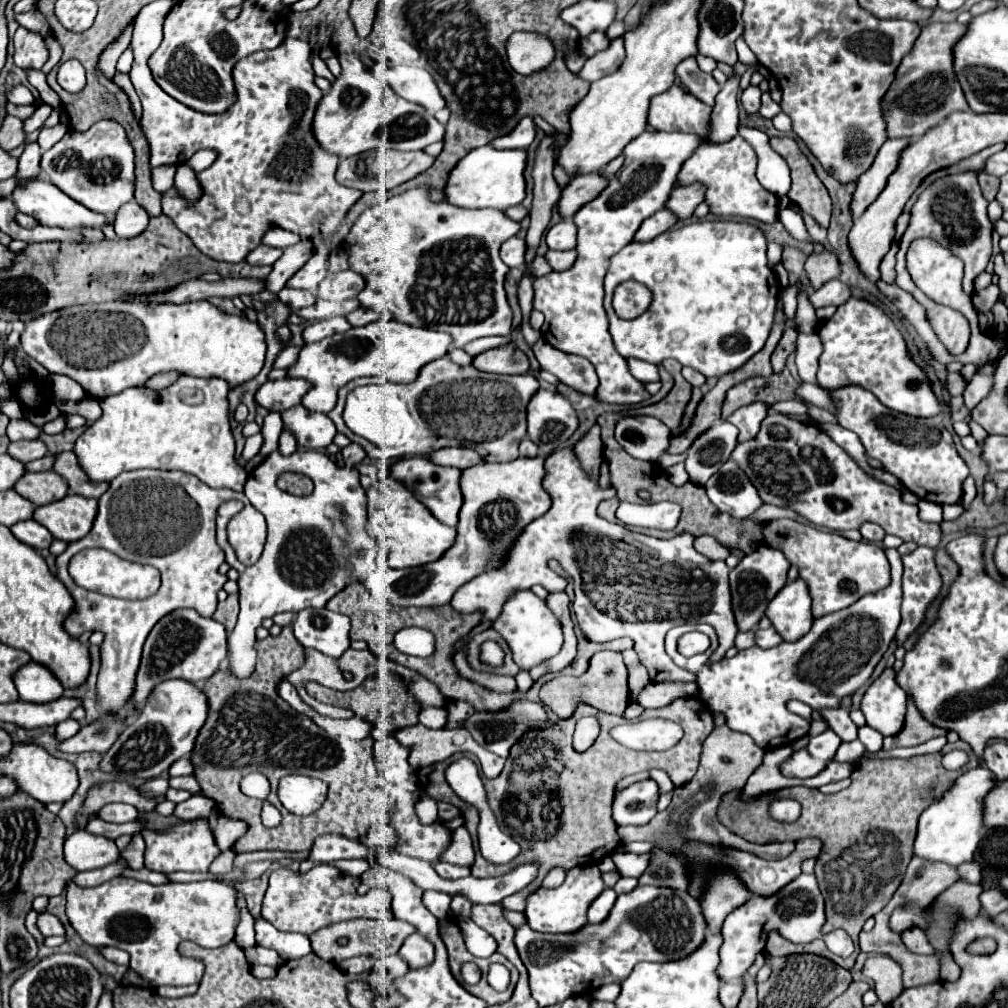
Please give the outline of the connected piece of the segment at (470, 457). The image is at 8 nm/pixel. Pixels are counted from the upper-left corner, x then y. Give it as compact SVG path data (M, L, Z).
M445 447L445 449L431 451L429 459L435 465L449 465L449 467L457 467L457 469L465 469L469 465L481 463L481 457L477 457L477 453L473 453L473 449L461 449L461 447Z

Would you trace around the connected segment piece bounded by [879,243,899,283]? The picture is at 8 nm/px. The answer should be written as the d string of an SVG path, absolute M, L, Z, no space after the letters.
M893 243L891 245L891 249L889 249L889 253L883 257L883 261L881 261L881 279L883 281L889 281L889 283L893 283L895 281L895 253L897 253L897 243Z

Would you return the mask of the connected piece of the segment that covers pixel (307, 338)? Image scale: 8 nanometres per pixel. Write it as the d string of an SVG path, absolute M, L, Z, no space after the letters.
M333 317L333 319L323 319L323 321L313 321L303 329L303 341L305 343L313 343L313 341L321 341L329 335L335 333L345 333L351 325L345 321L345 317Z

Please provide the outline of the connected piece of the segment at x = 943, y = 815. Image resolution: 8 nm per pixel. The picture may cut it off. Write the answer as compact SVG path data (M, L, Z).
M975 767L967 773L963 773L945 797L925 809L919 817L919 827L917 827L917 839L913 845L913 855L923 857L925 861L931 863L947 863L951 867L959 867L963 863L969 863L973 859L973 853L981 841L981 799L989 789L997 783L993 773L983 767Z

